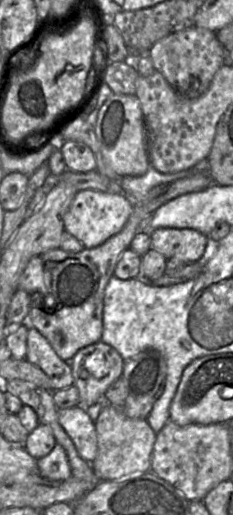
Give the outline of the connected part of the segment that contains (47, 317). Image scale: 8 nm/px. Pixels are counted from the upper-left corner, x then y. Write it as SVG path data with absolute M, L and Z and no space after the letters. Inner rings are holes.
M206 170L155 186L141 201L134 201L133 212L124 228L103 244L94 248L84 248L80 252L56 248L39 255L44 265L44 292L31 294L27 321L29 326L38 330L65 362L70 362L80 349L100 341L103 332L105 287L113 276L120 256L130 248L134 236L140 230L142 220L170 200L186 193L205 190L213 184L216 183Z

